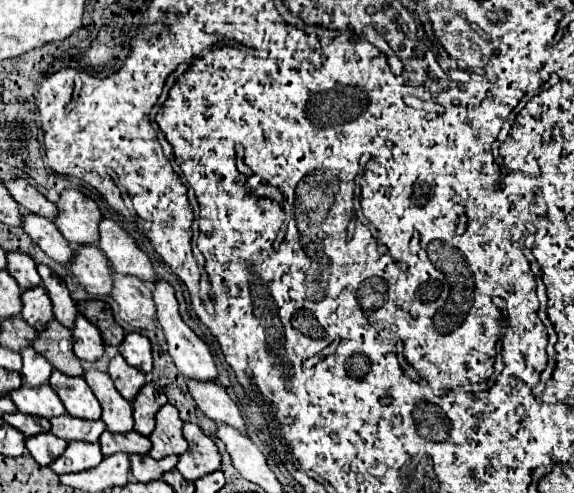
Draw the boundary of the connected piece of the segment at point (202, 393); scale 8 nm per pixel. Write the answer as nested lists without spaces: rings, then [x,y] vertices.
[[[187,379],[189,391],[199,405],[199,409],[213,421],[217,423],[227,423],[241,433],[245,433],[245,423],[239,413],[239,407],[231,403],[231,397],[227,395],[225,387],[221,387],[217,381],[215,383],[195,383],[193,379]]]

